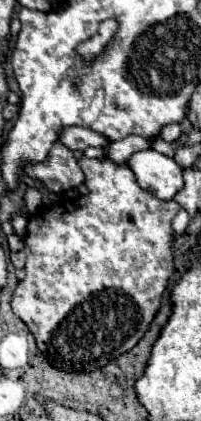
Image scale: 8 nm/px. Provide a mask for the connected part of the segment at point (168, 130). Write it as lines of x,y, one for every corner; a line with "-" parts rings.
165,124
163,128
161,128
161,132
159,132
159,138
163,138
165,142
175,142
177,138
181,136
181,128
179,128
179,124

